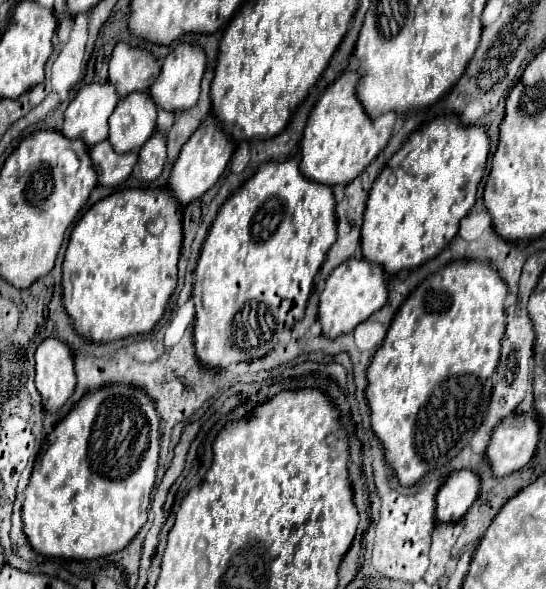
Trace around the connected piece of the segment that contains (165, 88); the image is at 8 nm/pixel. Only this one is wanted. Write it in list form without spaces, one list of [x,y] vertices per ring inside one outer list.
[[[180,42],[164,60],[160,78],[152,84],[150,88],[150,96],[154,98],[156,106],[176,112],[176,110],[188,110],[198,102],[200,96],[200,82],[202,82],[202,74],[204,74],[204,66],[206,66],[206,58],[200,46],[190,44],[190,42]]]

